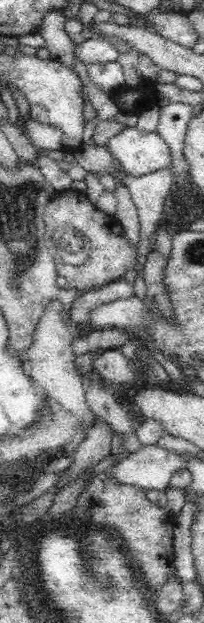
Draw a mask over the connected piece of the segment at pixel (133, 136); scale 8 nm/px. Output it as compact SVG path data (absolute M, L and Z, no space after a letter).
M125 125L121 127L121 130L115 136L112 136L105 145L120 168L134 177L165 168L172 160L168 144L157 131L144 133L136 126Z

